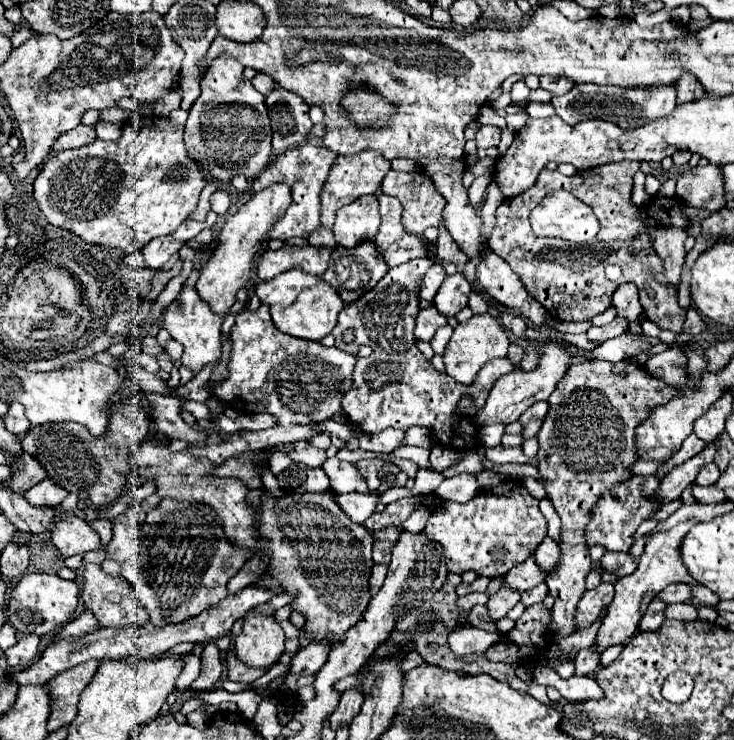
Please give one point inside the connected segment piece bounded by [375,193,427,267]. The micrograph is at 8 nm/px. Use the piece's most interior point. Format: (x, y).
(397, 246)

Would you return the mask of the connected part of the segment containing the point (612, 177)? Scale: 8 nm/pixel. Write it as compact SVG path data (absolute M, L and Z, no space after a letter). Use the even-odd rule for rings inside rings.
M635 161L599 165L595 169L577 171L571 177L565 177L559 171L543 169L539 181L531 189L527 189L519 197L505 199L497 207L497 225L489 237L489 245L499 257L503 257L513 267L513 271L523 281L525 289L547 309L551 317L561 321L589 321L591 317L607 311L611 307L613 291L621 283L629 281L639 287L641 305L651 321L655 321L661 329L671 329L673 333L683 331L687 309L679 305L675 287L655 281L653 275L665 271L665 265L663 259L657 255L649 233L653 231L653 227L687 229L689 219L683 211L685 201L679 197L651 197L647 205L637 207L631 201L633 175L637 169L639 163ZM553 189L571 191L583 203L591 205L595 217L601 223L601 229L593 241L577 245L571 241L537 237L531 231L529 225L531 209L543 199L543 191L553 191ZM639 211L645 211L649 217L647 219L639 217ZM649 223L653 227L649 227ZM611 263L623 269L619 281L609 281L605 277L605 267Z

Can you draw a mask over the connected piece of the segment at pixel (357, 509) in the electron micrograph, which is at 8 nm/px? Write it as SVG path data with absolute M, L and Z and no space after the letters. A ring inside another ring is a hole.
M379 491L347 493L347 495L337 495L337 503L351 517L351 521L363 523L367 517L371 517L371 513L375 513L379 497L381 497Z

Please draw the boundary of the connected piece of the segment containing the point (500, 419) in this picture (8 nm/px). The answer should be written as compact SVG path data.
M547 341L545 343L547 347L543 347L543 355L541 355L541 361L539 361L539 367L535 371L517 371L517 373L507 373L499 379L499 383L495 383L495 387L491 389L485 405L479 409L477 413L477 425L479 427L485 427L485 425L491 425L491 423L513 423L519 419L519 415L529 407L533 405L535 401L541 401L541 399L547 399L555 385L561 381L561 377L565 375L565 371L569 369L571 365L571 355L561 347L561 343L557 341Z

